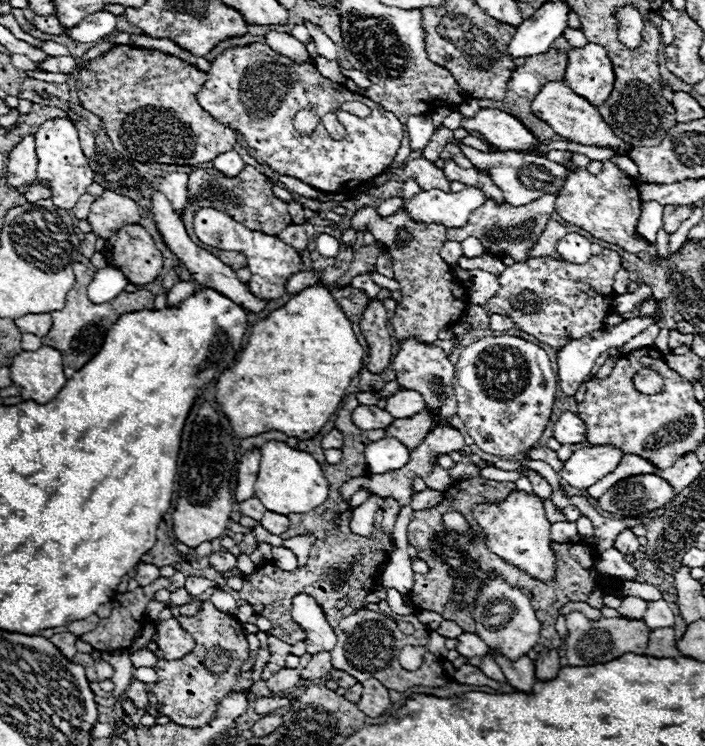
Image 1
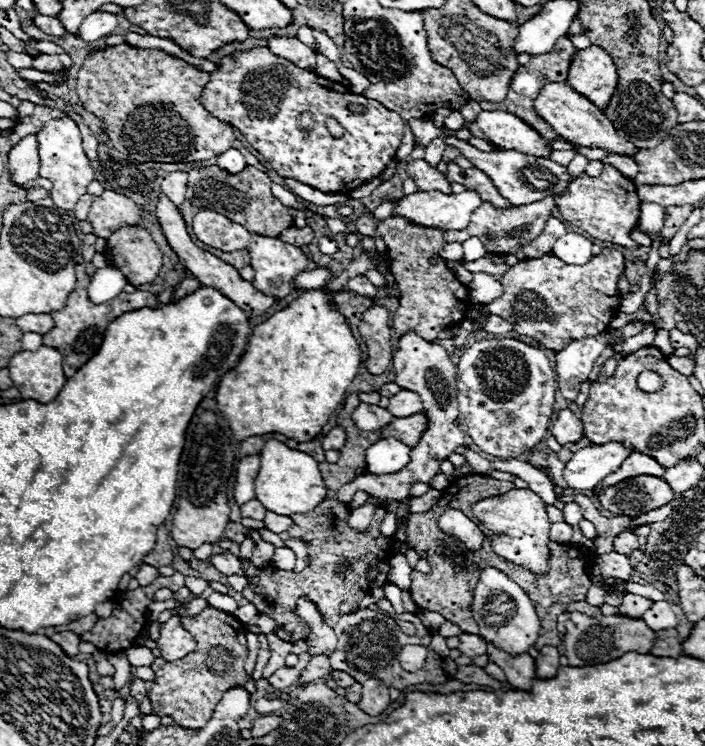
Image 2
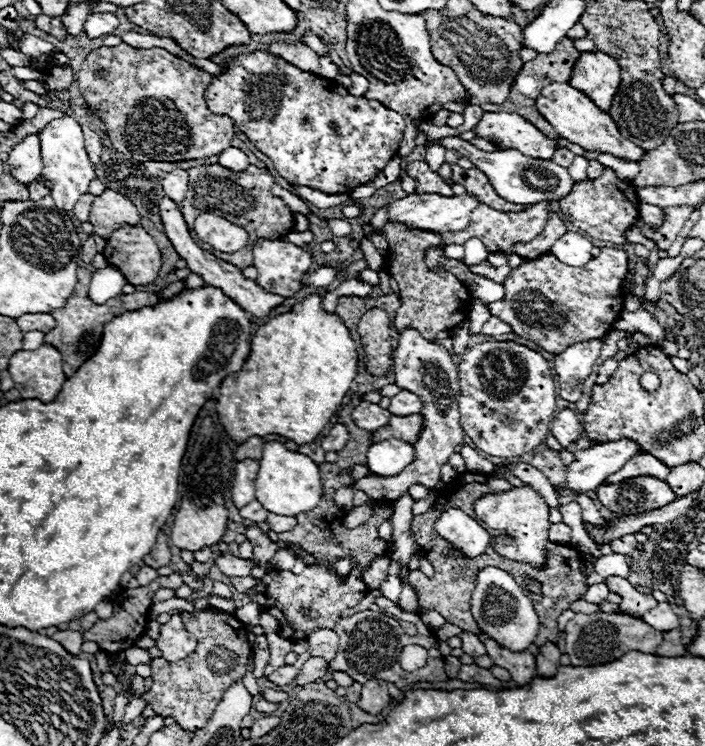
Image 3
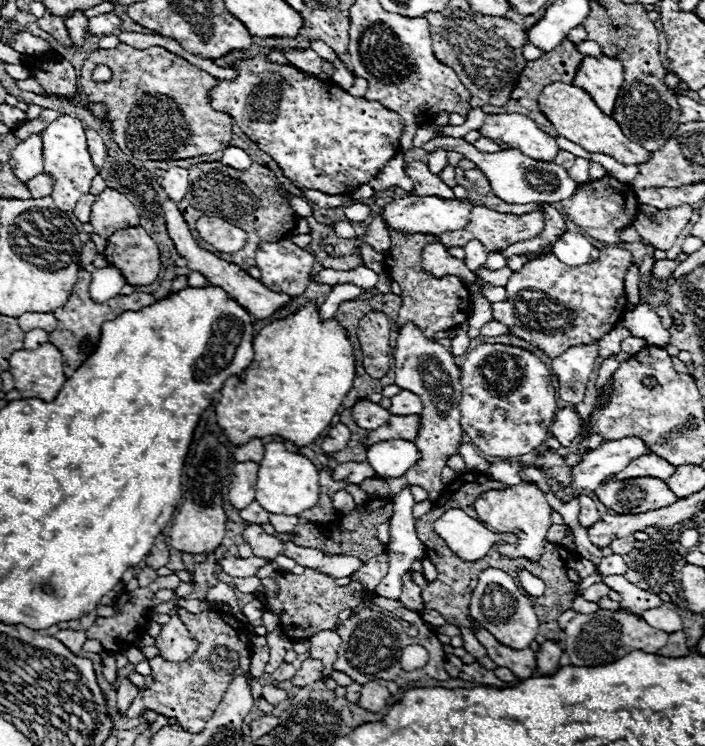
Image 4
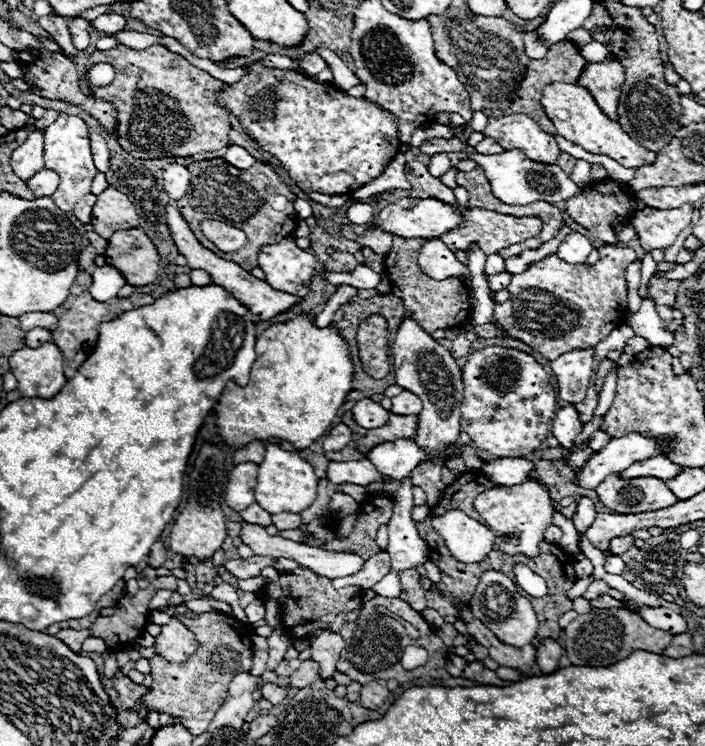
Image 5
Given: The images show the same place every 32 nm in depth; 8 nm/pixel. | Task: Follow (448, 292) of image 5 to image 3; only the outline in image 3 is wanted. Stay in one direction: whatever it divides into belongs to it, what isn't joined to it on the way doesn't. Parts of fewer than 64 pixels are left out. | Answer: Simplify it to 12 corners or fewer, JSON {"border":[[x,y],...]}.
{"border":[[384,226],[394,328],[426,340],[468,318],[470,292],[422,254],[440,234]]}

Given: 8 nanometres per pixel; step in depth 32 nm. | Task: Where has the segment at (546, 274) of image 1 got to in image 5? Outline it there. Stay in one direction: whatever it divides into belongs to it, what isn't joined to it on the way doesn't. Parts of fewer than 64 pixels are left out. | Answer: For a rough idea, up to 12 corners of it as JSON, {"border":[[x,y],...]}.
{"border":[[632,248],[594,266],[548,256],[494,306],[554,362],[626,322]]}

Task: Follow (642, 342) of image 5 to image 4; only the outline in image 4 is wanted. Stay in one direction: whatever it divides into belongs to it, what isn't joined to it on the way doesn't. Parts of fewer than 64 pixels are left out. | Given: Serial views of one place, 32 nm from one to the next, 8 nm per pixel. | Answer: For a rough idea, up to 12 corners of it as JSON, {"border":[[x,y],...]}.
{"border":[[631,336],[621,342],[621,350],[633,356],[646,345]]}

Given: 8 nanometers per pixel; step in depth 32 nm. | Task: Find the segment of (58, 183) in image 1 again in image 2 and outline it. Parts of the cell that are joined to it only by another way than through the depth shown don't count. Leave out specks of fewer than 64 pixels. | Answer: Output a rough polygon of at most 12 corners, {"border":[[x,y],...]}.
{"border":[[56,118],[36,134],[40,178],[72,210],[94,170],[78,124]]}

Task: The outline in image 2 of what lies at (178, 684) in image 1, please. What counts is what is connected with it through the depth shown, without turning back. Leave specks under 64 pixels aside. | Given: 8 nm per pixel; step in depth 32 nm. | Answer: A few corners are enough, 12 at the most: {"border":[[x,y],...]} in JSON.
{"border":[[182,616],[194,654],[152,664],[156,716],[196,730],[246,680],[246,628]]}

